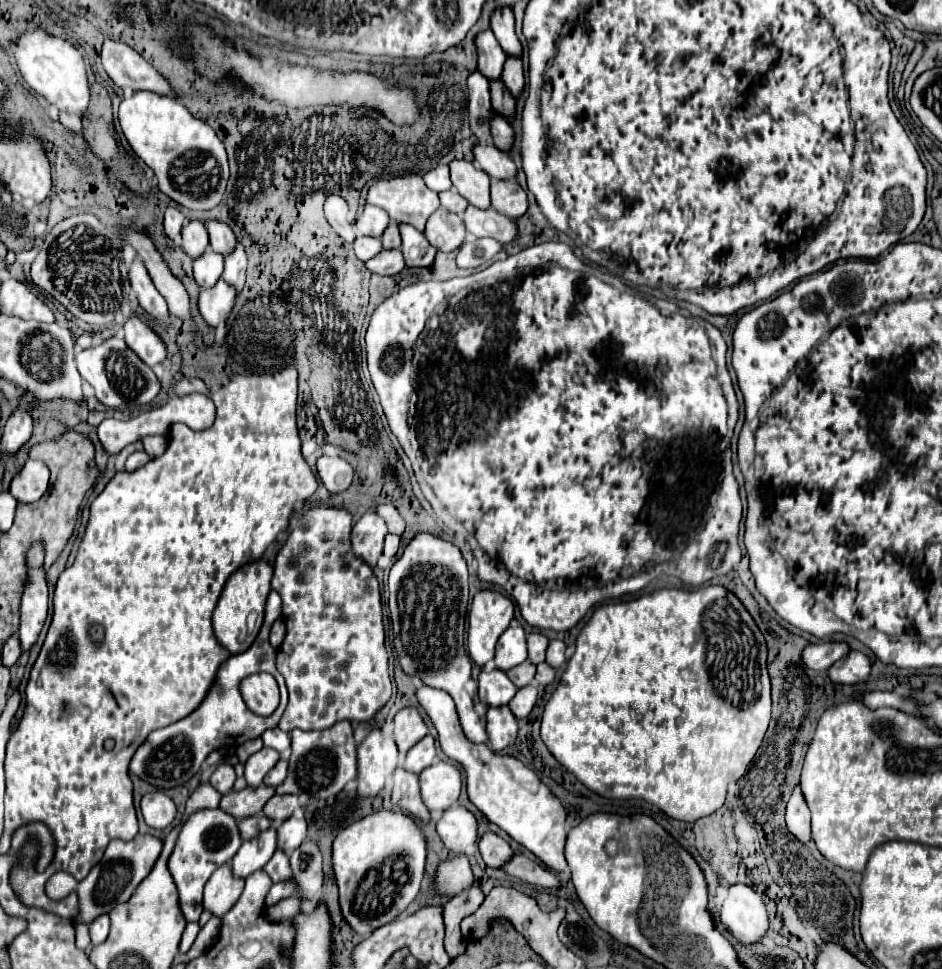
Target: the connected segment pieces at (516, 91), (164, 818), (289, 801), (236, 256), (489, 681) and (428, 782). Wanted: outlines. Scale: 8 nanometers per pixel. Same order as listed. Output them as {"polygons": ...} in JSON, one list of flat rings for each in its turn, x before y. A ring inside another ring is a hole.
{"polygons":[[[508,57,506,59,506,69,502,73,502,83,504,87,512,93,512,97,520,97,522,89,524,89,524,69,522,69,522,61,518,57]],[[162,791,146,793,142,797,140,809,142,809,146,825,150,825,154,829,168,827,174,821,174,817,176,817,176,807,174,807,172,799,168,795,164,795]],[[274,795,262,809,262,813,272,819,274,823,282,823,288,817,294,815,294,811,300,807,296,795]],[[240,243,236,245,234,253,230,257,226,257,222,279,228,285,232,285,236,289,236,293,240,293,244,289,244,279,246,279,246,253,244,253,244,249,242,249]],[[500,669,482,671,478,683,480,683,480,699,486,699,490,707,508,705,518,691,518,687]],[[436,761,420,773,422,799,430,811,446,811,460,797,462,775,448,761]]]}

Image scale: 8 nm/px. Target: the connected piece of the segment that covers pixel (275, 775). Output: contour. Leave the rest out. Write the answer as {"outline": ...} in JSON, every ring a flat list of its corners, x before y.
{"outline":[[278,761,278,765,274,769,270,769,270,773,264,777,264,785,270,787,278,787,284,779,286,779,286,769,288,769,288,761]]}

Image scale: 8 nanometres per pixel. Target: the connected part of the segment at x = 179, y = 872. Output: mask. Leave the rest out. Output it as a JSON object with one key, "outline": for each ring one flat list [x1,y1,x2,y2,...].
{"outline":[[202,809,190,815,190,819,184,823,174,851,168,857,168,869,174,877,174,883,180,891,180,907,186,917,186,921,198,921,202,913,202,891,210,875,224,863,228,863,238,847,242,845,236,819,228,813,222,813,222,809]]}

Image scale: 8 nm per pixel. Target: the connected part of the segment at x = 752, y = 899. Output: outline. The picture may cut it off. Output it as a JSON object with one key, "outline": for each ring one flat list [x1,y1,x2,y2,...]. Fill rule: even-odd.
{"outline":[[732,885,728,899,720,905,722,925,744,945,756,945,768,931,764,901,746,885]]}

